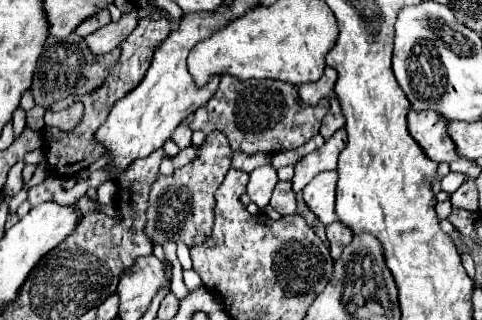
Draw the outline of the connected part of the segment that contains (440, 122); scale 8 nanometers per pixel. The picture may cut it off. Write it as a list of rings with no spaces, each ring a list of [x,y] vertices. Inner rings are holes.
[[[434,110],[426,112],[408,112],[408,132],[420,144],[424,154],[436,162],[454,162],[460,160],[458,152],[454,152],[454,144],[450,134],[446,132],[448,120],[438,116]]]

